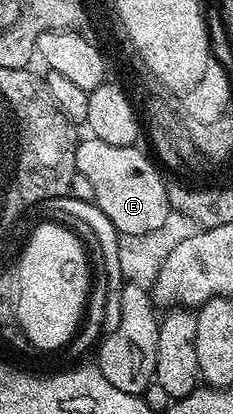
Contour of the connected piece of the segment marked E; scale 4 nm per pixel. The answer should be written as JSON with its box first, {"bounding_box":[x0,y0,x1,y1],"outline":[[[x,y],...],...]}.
{"bounding_box":[76,135,172,236],"outline":[[[93,135],[79,140],[76,151],[76,172],[84,175],[92,183],[93,202],[114,224],[119,234],[128,236],[146,236],[156,228],[163,226],[172,212],[166,194],[166,181],[158,174],[159,166],[152,160],[149,152],[141,153],[137,144],[113,145],[96,139]]]}

